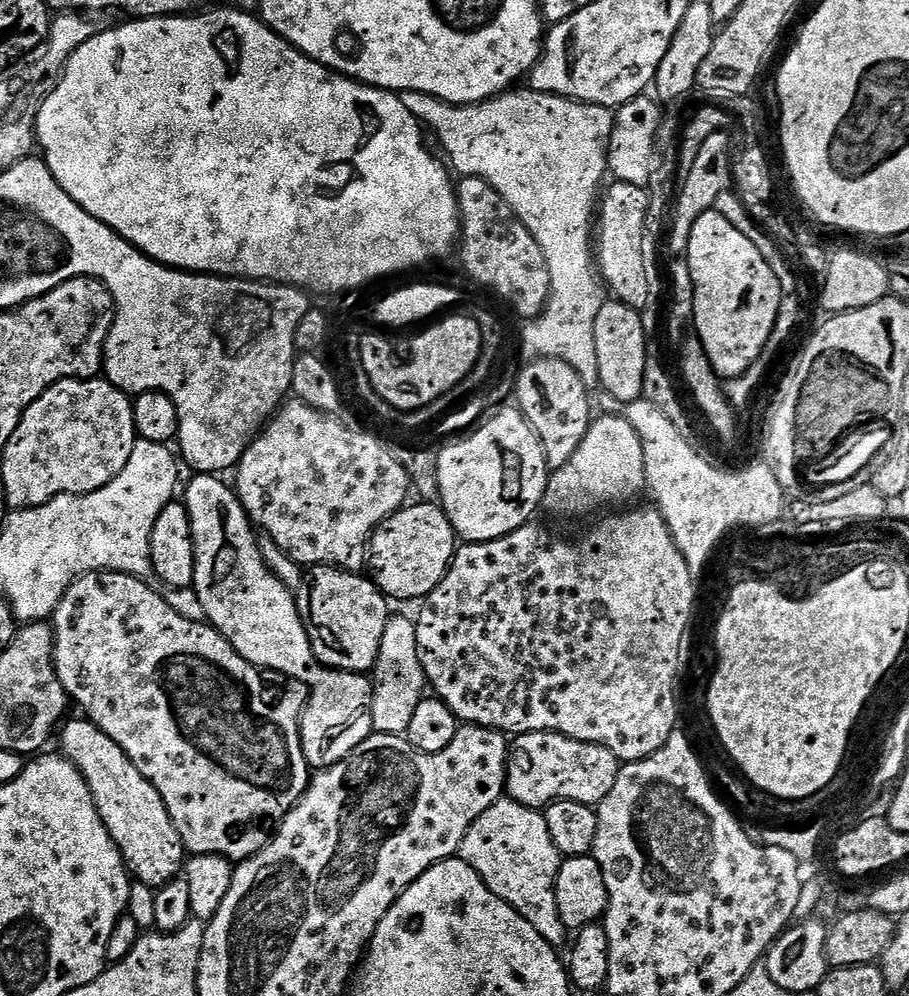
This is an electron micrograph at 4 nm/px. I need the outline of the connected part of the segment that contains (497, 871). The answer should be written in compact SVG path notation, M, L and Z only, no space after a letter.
M501 798L468 827L460 843L458 856L479 874L482 882L486 882L486 886L495 896L518 910L518 914L522 914L522 918L526 918L526 922L530 922L530 926L534 926L534 930L538 930L538 934L542 934L548 944L560 946L564 939L569 939L569 929L564 927L562 914L558 914L556 897L556 879L560 873L562 857L558 846L554 846L554 838L550 838L550 826L546 826L543 811Z

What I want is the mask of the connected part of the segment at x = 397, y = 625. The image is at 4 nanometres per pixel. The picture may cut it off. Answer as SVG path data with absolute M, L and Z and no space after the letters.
M402 614L391 615L383 631L382 644L372 671L372 727L375 733L403 735L407 733L418 702L424 698L427 680L418 657L415 621Z

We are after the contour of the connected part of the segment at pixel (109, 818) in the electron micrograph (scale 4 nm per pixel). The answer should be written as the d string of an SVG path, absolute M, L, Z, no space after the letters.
M69 719L59 729L58 740L60 736L63 753L87 782L94 806L110 838L114 838L129 873L153 890L169 884L181 875L186 863L186 849L178 830L174 830L162 794L158 794L156 787L136 769L134 762L130 762L118 742L111 740L91 720L79 719Z

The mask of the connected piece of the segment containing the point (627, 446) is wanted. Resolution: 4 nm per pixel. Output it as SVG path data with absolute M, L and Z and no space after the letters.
M623 415L600 416L593 419L582 446L574 450L574 458L566 466L555 469L549 475L544 491L543 511L556 516L588 516L599 508L611 504L624 504L646 488L646 466L642 454L642 442Z

